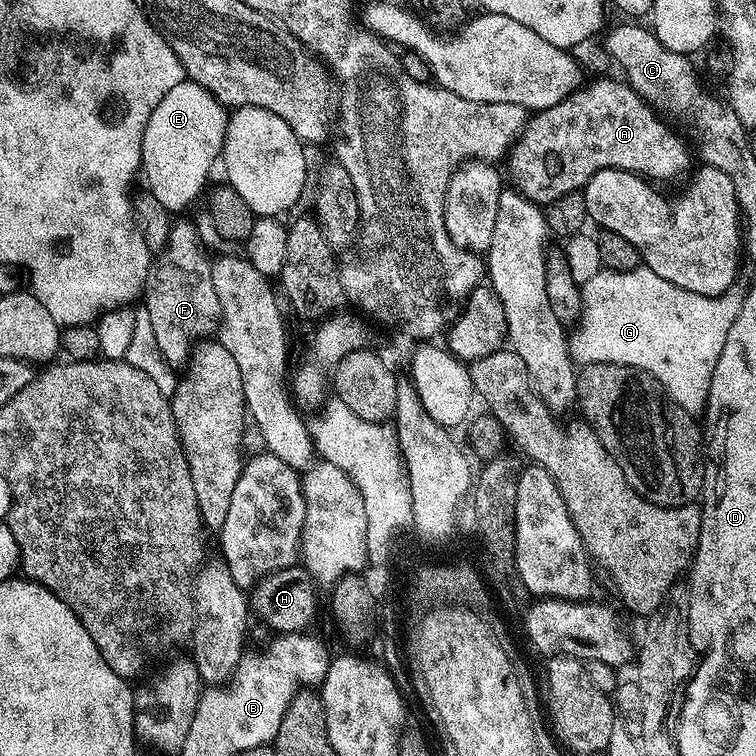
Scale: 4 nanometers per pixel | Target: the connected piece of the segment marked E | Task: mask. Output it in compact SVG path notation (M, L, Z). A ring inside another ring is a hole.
M185 78L154 106L142 138L140 172L148 175L147 191L162 202L168 211L179 214L200 196L208 184L212 163L220 156L226 109L202 86Z

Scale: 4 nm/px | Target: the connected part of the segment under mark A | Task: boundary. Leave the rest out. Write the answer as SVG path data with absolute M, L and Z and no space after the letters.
M606 78L593 79L596 80L593 84L585 83L562 102L539 109L512 146L507 157L508 172L513 180L511 183L533 203L547 206L562 198L562 194L581 191L588 180L603 168L626 170L649 182L676 180L688 171L693 171L692 156L688 153L683 138L676 136L675 130L660 117L663 115L623 79L602 79Z

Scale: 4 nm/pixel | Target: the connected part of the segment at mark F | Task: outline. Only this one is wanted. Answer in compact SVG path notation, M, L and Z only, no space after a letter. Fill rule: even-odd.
M173 223L168 245L163 252L155 257L152 271L148 273L148 281L144 284L142 307L149 311L155 341L158 342L158 349L164 355L165 362L168 365L187 365L197 345L207 341L209 338L215 337L221 326L218 296L215 294L214 285L211 281L213 261L207 255L209 253L200 243L195 223Z

